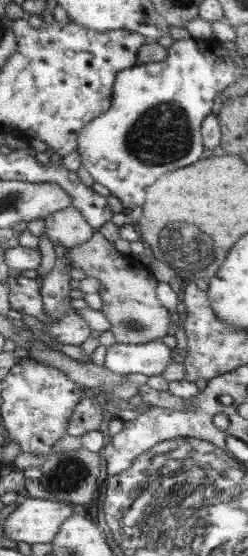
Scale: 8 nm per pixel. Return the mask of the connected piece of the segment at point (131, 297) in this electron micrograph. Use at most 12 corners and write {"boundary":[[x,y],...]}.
{"boundary":[[98,230],[66,250],[99,283],[115,343],[166,336],[148,267]]}

